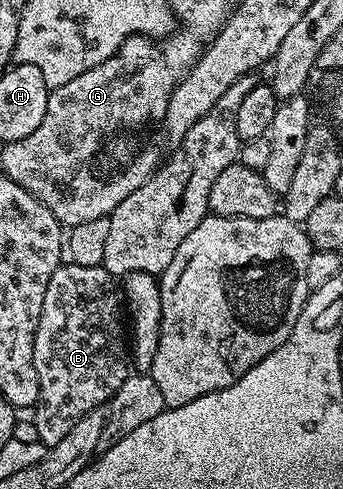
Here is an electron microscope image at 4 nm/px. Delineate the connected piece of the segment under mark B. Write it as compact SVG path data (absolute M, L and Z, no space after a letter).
M62 264L47 283L47 295L43 295L43 311L37 320L35 351L33 352L35 375L39 379L39 395L31 418L38 428L38 439L47 447L59 443L92 409L102 408L119 387L131 375L131 361L127 356L127 321L123 316L123 297L115 278L102 264L95 267L79 267Z

